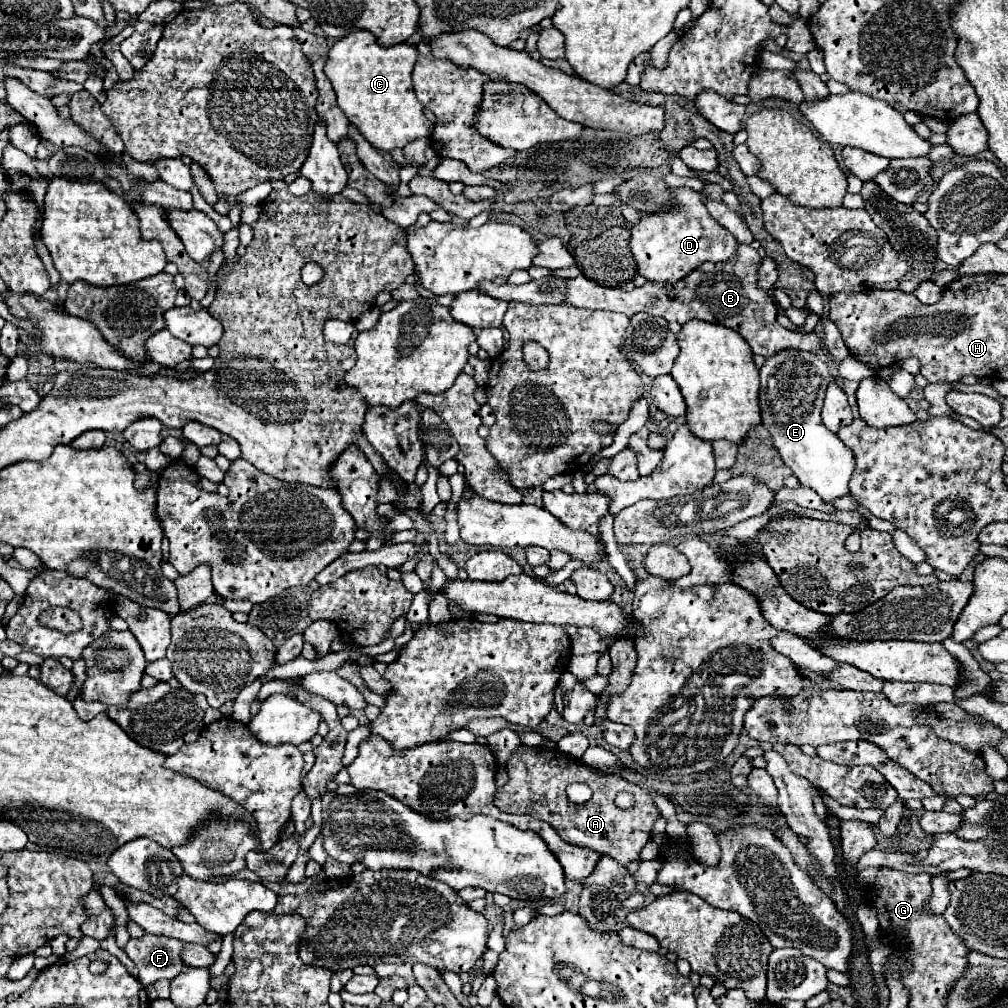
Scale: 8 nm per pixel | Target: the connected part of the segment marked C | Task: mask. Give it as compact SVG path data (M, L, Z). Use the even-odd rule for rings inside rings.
M354 29L328 51L324 73L338 95L338 107L380 151L390 153L392 149L404 149L414 139L432 135L434 125L424 117L424 109L412 87L416 61L418 49L414 45L396 43L392 47L382 47L374 35L364 29Z

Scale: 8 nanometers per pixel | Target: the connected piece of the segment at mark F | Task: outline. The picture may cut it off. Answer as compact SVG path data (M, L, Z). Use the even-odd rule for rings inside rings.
M144 933L140 939L130 937L126 943L126 955L136 963L142 985L150 985L158 979L174 979L186 971L188 965L180 957L182 949L182 941L152 933Z

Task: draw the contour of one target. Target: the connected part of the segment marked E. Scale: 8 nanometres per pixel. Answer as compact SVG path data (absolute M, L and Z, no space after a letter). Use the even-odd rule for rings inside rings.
M780 351L780 355L766 359L764 367L760 369L760 379L762 379L762 387L760 387L762 425L770 431L776 451L780 453L782 461L792 469L792 473L798 477L800 485L814 489L828 503L850 495L848 483L850 483L850 477L856 469L854 453L820 419L824 393L826 393L828 381L832 379L828 365L818 355L808 353L808 351Z

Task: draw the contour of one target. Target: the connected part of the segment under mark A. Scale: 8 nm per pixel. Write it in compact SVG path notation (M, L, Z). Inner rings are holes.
M520 745L508 765L510 781L496 791L496 807L506 813L526 813L534 819L550 823L556 833L570 845L588 847L592 851L598 851L600 855L608 855L620 865L626 865L634 859L638 859L640 849L650 839L652 823L660 817L656 805L652 803L646 789L614 775L598 773L596 769L590 769L588 765L582 765L578 759L566 755L558 747L526 747ZM570 783L586 783L594 795L588 803L572 803L566 797L566 787ZM600 785L606 785L606 791L600 791ZM618 791L630 791L636 797L636 805L622 811L614 805L614 797Z

